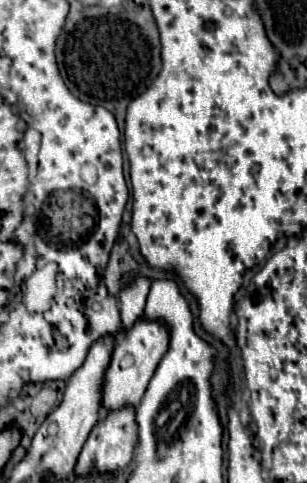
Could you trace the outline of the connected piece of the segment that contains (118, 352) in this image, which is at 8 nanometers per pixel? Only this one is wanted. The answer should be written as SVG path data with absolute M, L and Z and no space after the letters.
M138 320L126 332L126 336L120 336L112 350L112 358L106 368L102 388L100 388L102 410L110 412L110 410L120 410L124 406L138 406L166 348L168 348L168 330L160 322Z

